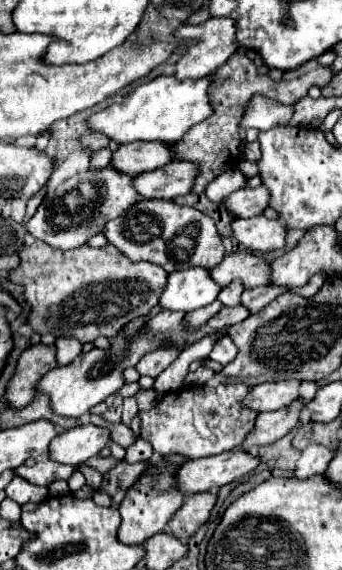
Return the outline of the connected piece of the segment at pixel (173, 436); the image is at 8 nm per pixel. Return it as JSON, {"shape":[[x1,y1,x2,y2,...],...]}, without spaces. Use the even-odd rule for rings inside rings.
{"shape":[[221,383,217,387,185,387,167,393,153,409,139,411,141,437,153,445,159,455,181,455,187,459,211,457,231,451,241,445,245,435,253,429,257,413,243,407,249,391,245,383]]}

